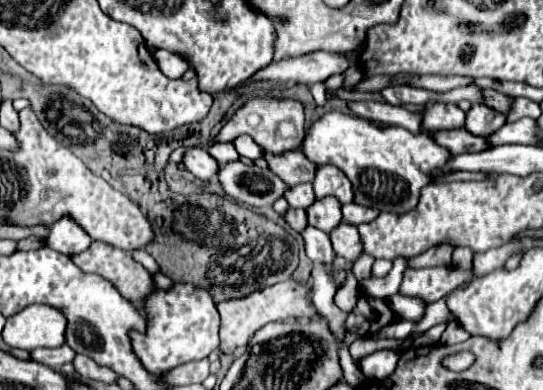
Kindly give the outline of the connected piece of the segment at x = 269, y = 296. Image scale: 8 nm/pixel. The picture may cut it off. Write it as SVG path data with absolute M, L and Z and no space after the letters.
M294 278L278 282L278 284L262 288L262 290L254 290L252 294L244 296L244 298L230 298L230 300L218 304L218 312L222 318L220 352L234 354L234 356L240 356L246 350L250 336L258 328L262 328L266 322L312 318L314 314L318 314L318 310L312 304L312 298L310 298L310 288L304 282L296 282Z

